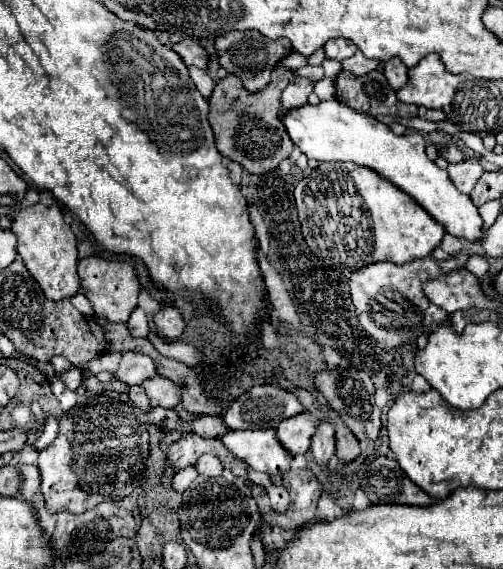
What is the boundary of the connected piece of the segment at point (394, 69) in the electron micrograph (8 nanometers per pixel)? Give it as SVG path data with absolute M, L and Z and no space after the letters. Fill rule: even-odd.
M392 58L392 60L386 62L384 74L388 78L388 84L394 90L400 90L400 88L404 88L408 84L408 68L398 58Z

